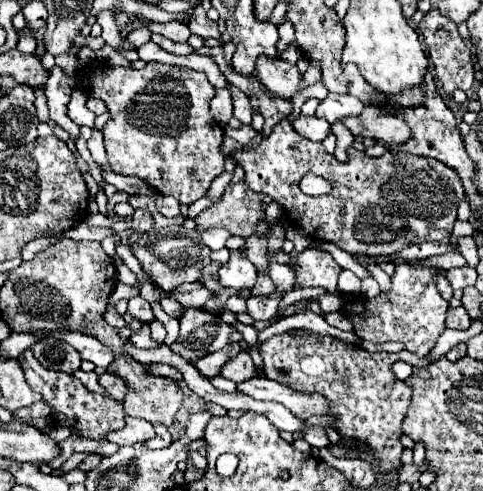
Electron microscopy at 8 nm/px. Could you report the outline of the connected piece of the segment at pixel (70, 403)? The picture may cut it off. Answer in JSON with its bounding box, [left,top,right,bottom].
[19,350,125,440]

